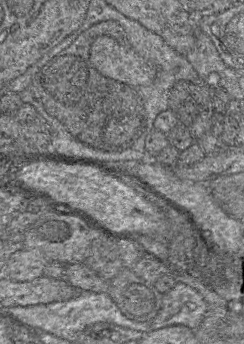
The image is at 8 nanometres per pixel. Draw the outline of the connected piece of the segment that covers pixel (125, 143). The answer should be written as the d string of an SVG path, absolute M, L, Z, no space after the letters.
M116 21L94 24L46 63L33 77L28 89L77 140L95 149L119 152L130 148L146 131L147 118L135 88L103 76L91 64L91 45L101 35L125 42L124 29Z

